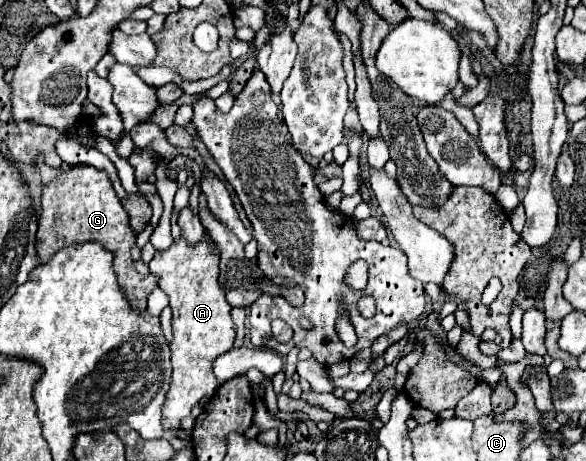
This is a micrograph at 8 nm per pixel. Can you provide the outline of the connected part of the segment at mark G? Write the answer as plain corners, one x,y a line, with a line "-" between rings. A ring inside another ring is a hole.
72,165
64,167
56,175
56,179
44,183
42,187
42,213
38,219
38,259
40,263
46,263
58,249
86,241
98,241
114,253
114,269
118,273
120,289
136,309
144,309
150,291
156,287
156,275
152,275
140,259
140,249
136,245
136,235
130,227
128,213
116,197
106,171
88,165

